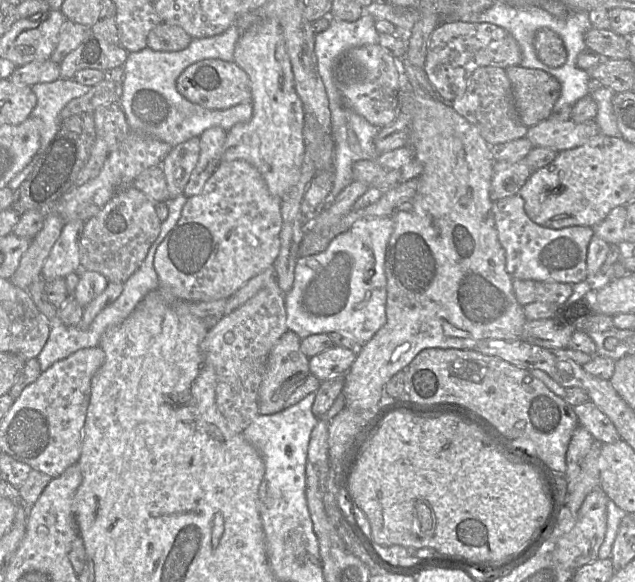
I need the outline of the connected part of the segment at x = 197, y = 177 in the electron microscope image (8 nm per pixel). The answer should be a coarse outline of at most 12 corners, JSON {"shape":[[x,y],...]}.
{"shape":[[211,127],[199,136],[199,159],[184,189],[199,194],[220,162],[227,132]]}

